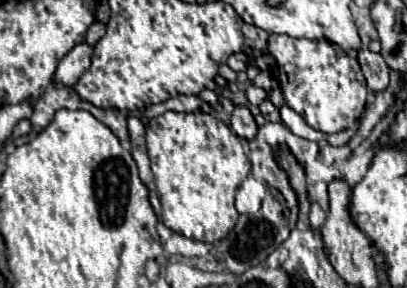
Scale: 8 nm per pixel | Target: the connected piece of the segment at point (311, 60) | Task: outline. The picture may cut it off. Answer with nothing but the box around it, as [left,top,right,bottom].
[267,34,367,134]

